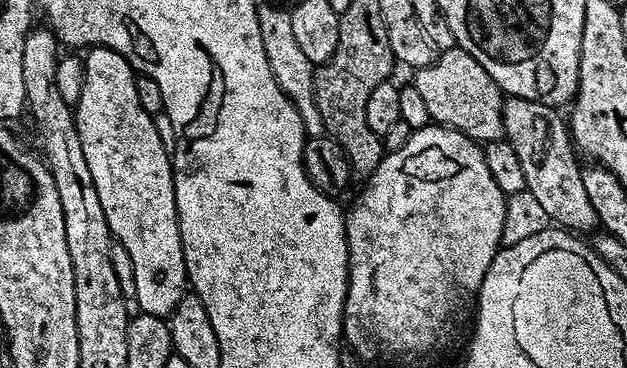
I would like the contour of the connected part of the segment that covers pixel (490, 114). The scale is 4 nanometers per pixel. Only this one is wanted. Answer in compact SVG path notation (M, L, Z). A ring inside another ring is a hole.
M457 46L441 51L433 64L415 71L412 77L412 84L423 97L424 105L437 125L450 126L479 144L496 142L503 137L502 108L505 97L470 53Z

